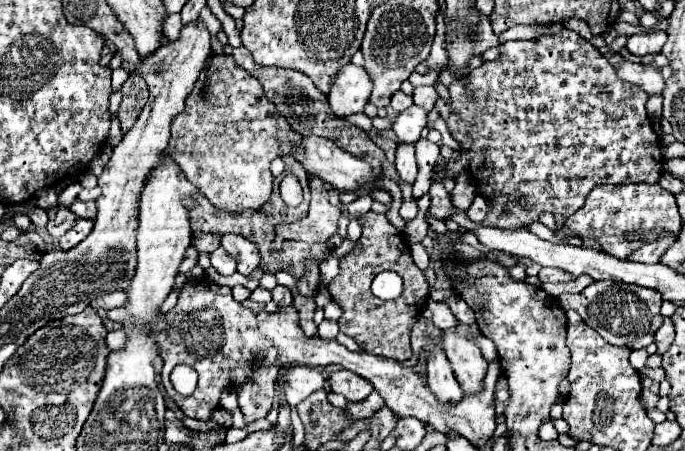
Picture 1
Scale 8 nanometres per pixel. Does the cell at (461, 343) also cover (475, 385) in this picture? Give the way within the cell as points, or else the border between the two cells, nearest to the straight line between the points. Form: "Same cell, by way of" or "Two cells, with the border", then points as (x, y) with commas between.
Same cell, by way of (473, 367)

